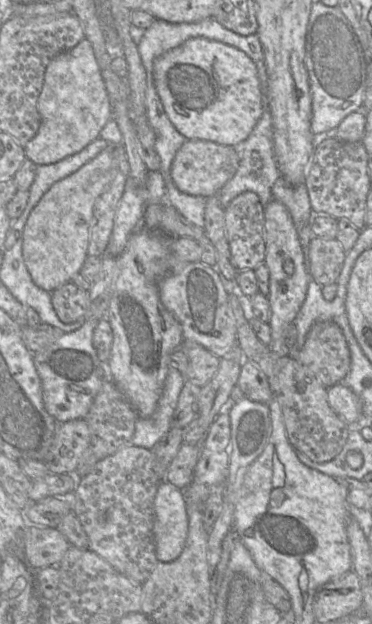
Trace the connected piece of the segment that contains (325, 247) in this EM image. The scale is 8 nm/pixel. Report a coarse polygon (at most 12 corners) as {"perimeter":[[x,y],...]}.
{"perimeter":[[313,236],[310,279],[335,283],[346,251],[336,239]]}

